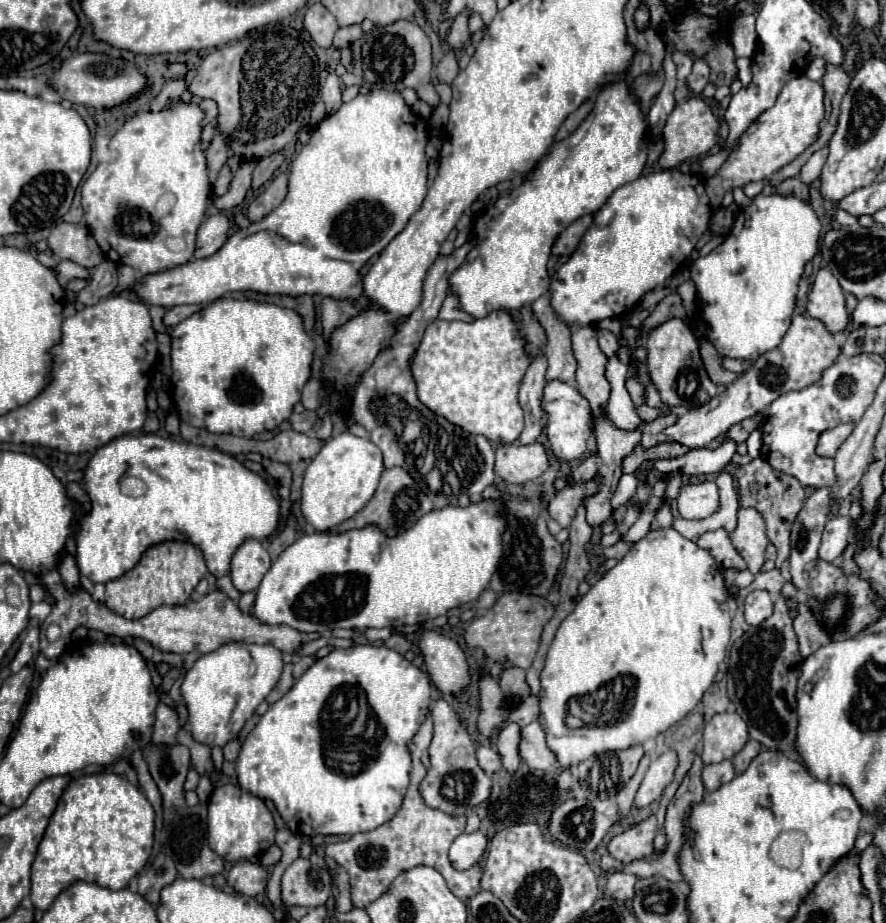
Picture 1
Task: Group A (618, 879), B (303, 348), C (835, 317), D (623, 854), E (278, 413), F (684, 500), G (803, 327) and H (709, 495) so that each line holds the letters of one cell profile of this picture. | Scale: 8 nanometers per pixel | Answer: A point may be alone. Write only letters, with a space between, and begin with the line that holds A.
A
B E
C
D
F H
G

